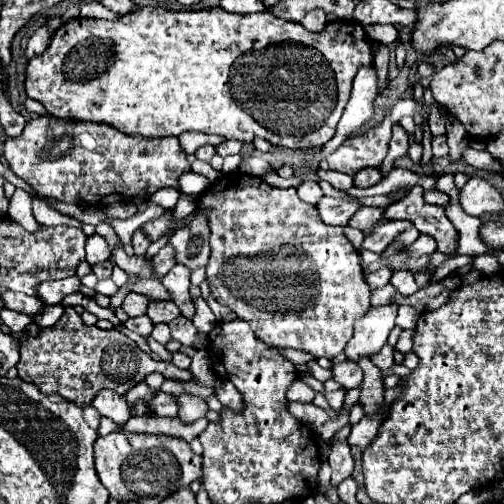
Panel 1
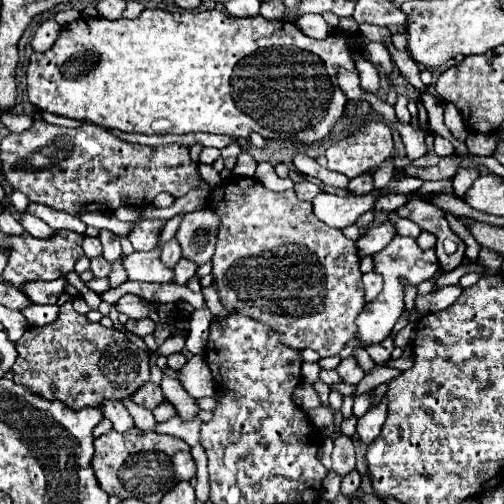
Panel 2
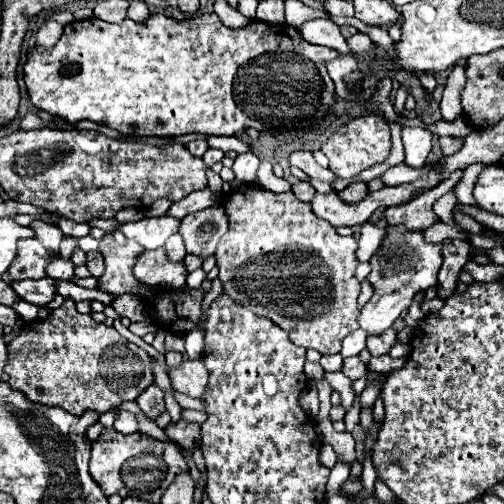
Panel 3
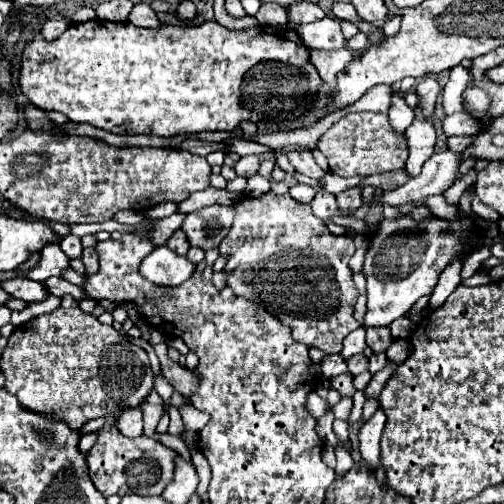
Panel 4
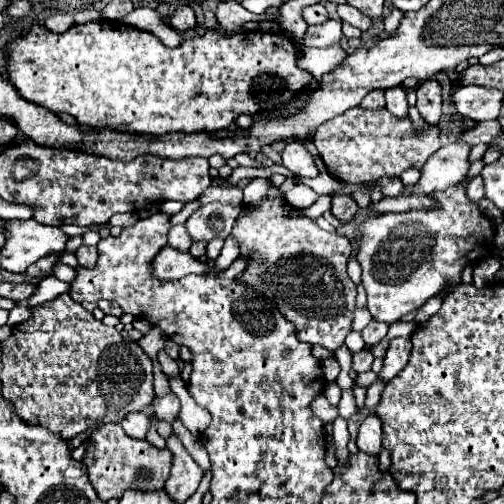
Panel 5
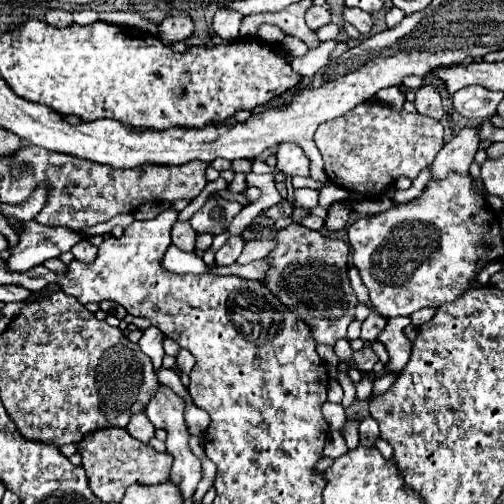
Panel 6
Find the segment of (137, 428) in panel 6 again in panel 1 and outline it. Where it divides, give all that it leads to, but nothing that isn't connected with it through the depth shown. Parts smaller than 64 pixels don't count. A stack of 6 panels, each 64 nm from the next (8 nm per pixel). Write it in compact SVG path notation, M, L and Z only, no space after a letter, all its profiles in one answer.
M100 390L96 394L96 398L92 400L92 406L106 418L114 420L118 426L124 426L130 418L130 408L126 406L128 402L118 396L116 392L108 392L108 390Z

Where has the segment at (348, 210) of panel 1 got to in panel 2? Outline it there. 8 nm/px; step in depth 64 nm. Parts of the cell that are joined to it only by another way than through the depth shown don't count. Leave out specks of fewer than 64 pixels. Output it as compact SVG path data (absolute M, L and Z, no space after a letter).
M388 190L378 192L378 194L366 194L360 196L360 200L356 196L334 196L334 194L318 194L312 200L314 206L314 214L326 222L332 228L346 228L350 224L354 224L364 212L374 210L374 204L380 196L390 194Z

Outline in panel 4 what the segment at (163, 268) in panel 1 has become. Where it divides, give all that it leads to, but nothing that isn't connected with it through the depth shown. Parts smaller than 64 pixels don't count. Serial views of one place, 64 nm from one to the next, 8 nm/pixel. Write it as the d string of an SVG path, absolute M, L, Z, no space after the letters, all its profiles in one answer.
M176 230L176 232L168 238L166 246L168 246L168 248L172 248L172 252L176 252L176 254L180 254L180 256L186 256L186 252L188 252L188 248L190 248L188 238L184 236L184 232L182 232L182 230Z

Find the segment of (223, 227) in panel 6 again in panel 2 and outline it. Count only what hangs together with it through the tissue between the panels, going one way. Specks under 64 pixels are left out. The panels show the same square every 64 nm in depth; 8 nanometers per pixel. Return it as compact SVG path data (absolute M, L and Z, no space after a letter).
M210 208L184 214L176 240L182 246L182 254L188 260L194 260L198 266L212 260L216 238L218 238L220 218Z

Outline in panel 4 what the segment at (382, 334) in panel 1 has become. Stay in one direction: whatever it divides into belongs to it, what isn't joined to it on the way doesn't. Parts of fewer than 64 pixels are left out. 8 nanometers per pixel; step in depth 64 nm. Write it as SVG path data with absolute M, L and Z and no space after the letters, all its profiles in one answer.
M458 210L456 220L446 220L438 216L428 216L424 220L414 220L412 216L382 218L378 224L378 230L370 238L370 246L364 258L364 276L366 276L366 292L368 292L366 326L390 326L396 318L406 316L418 298L430 296L434 292L440 272L452 260L456 260L456 256L466 256L478 246L484 246L484 238L480 236L478 224L472 214L466 214L462 210Z

